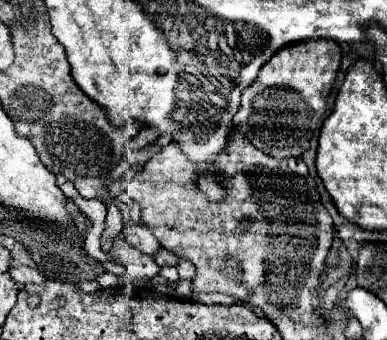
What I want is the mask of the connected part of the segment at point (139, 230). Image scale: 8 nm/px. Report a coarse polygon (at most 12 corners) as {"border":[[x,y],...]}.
{"border":[[129,222],[129,244],[153,256],[161,248],[149,226]]}

